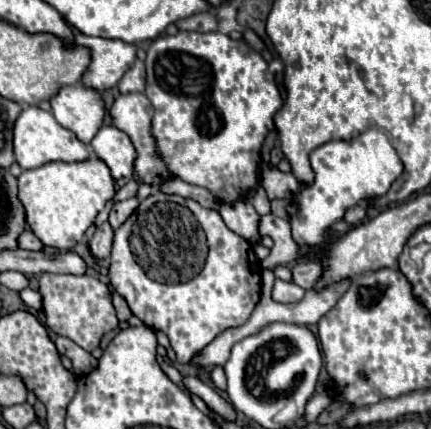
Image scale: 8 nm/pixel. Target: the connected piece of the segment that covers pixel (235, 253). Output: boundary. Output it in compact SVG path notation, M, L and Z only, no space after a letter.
M155 191L115 231L109 277L117 293L129 303L133 315L153 331L163 331L177 353L177 361L189 365L217 335L225 329L241 327L251 317L261 291L259 267L249 241L227 229L215 209L205 209L193 199Z

